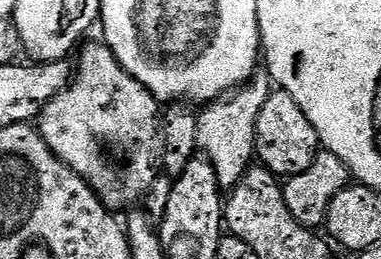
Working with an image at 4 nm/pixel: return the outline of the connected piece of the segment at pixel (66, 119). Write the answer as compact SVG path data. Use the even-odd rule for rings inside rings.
M101 40L89 41L81 46L77 54L78 65L76 61L76 72L70 84L44 106L36 118L36 128L51 151L67 167L76 171L76 175L80 175L90 184L90 188L103 205L111 211L119 211L118 209L124 208L125 205L134 205L137 201L139 204L159 177L164 148L164 121L160 116L160 102L143 85L136 83L136 79L132 79L132 75L128 75L124 67L120 67L111 49ZM106 145L119 149L126 156L126 162L119 169L110 162Z

